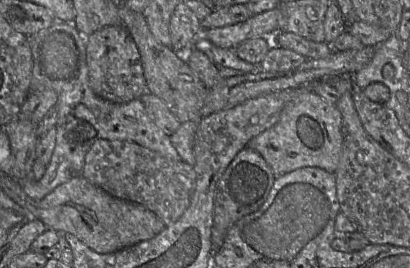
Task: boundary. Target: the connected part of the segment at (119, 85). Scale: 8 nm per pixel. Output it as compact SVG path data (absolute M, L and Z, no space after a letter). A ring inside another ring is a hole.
M123 24L114 25L114 26L106 26L94 32L93 34L89 35L87 37L87 45L86 45L86 61L87 61L88 71L89 71L89 84L91 88L93 89L93 91L95 92L95 94L98 95L99 97L105 100L111 101L113 103L124 104L132 100L139 99L141 96L145 94L151 94L147 92L147 86L146 86L146 81L144 78L143 66L142 66L139 50L131 34L127 31L127 29L124 27Z

